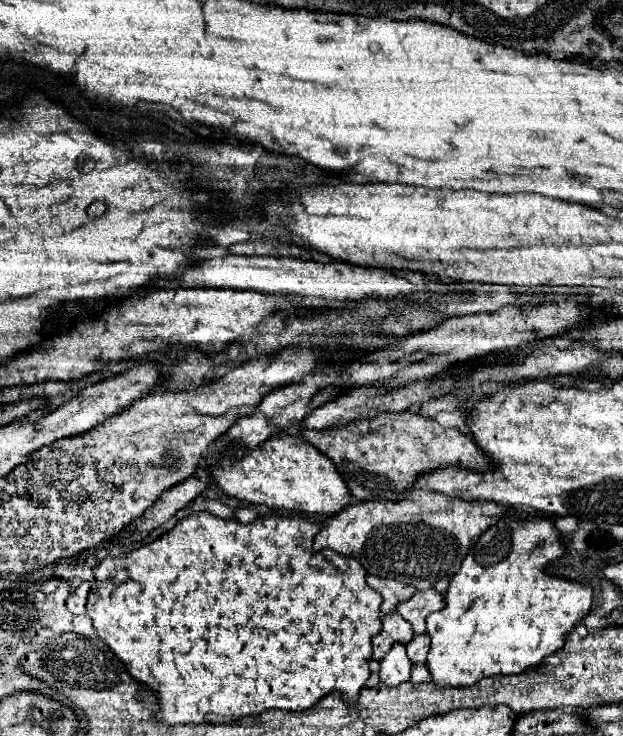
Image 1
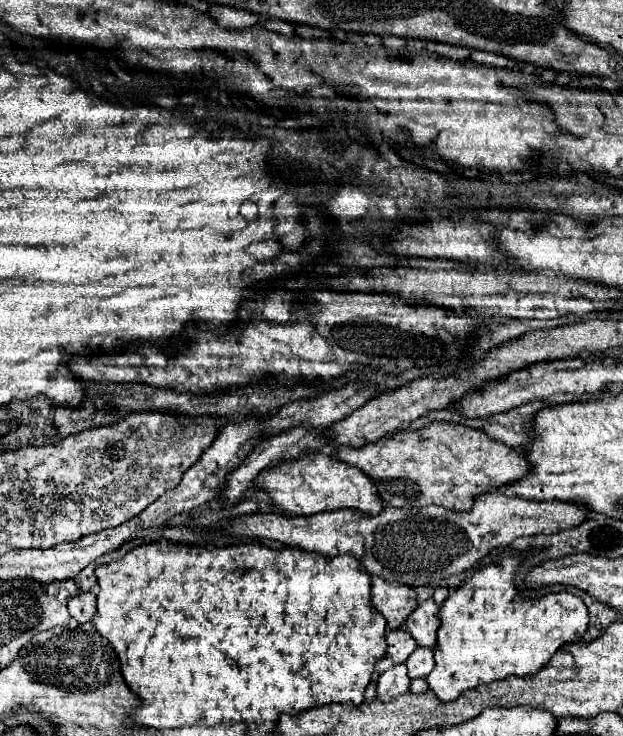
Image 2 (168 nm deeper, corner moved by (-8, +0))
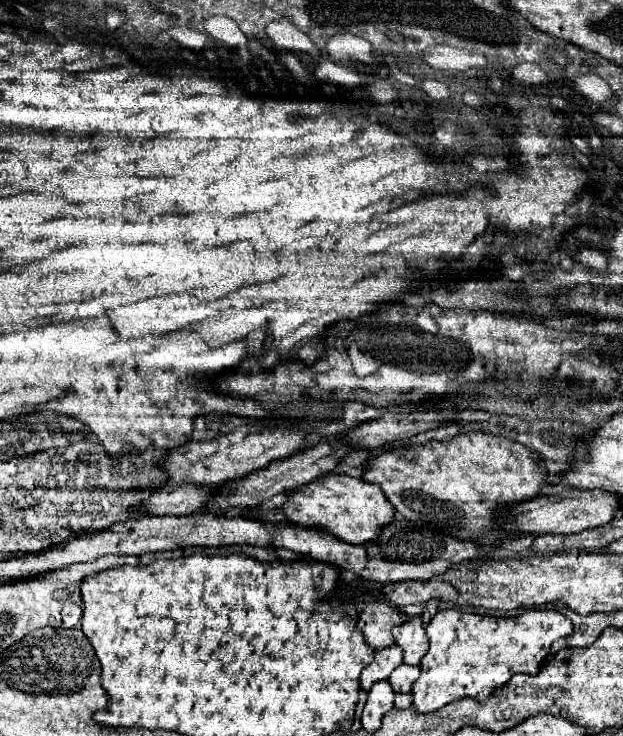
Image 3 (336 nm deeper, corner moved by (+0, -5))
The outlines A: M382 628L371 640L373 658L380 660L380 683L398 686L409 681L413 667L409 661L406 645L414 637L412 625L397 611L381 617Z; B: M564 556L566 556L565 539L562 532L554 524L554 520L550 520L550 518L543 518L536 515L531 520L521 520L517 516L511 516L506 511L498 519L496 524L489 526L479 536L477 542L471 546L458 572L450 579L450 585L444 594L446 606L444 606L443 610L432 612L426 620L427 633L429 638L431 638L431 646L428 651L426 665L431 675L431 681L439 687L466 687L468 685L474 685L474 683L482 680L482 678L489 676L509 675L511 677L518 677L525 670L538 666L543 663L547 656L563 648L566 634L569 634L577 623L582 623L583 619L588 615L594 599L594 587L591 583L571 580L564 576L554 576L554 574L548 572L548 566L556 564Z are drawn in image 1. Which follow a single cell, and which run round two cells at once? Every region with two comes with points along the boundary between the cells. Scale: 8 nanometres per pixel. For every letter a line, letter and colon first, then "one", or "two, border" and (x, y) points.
A: two, border (405, 645), (401, 641), (395, 642), (381, 660)
B: one

